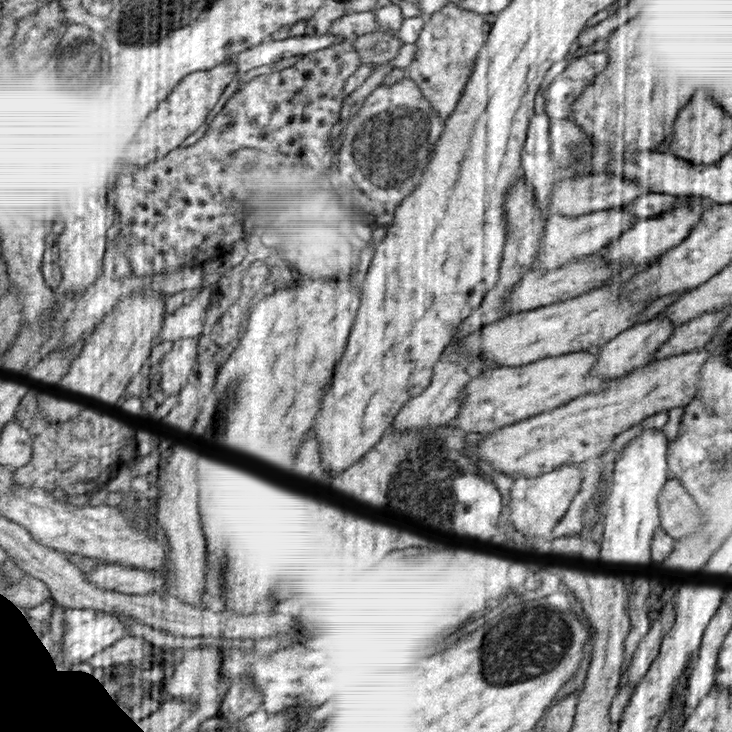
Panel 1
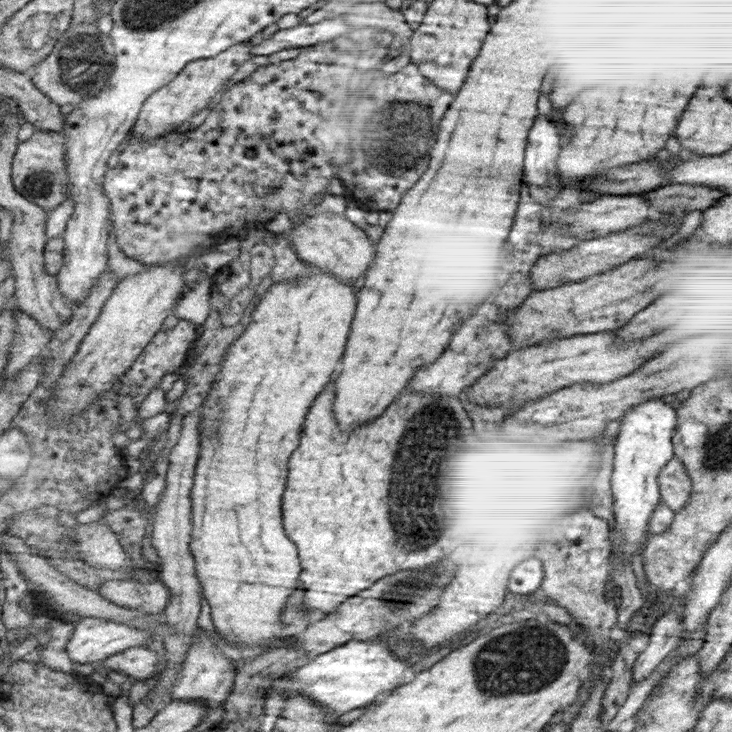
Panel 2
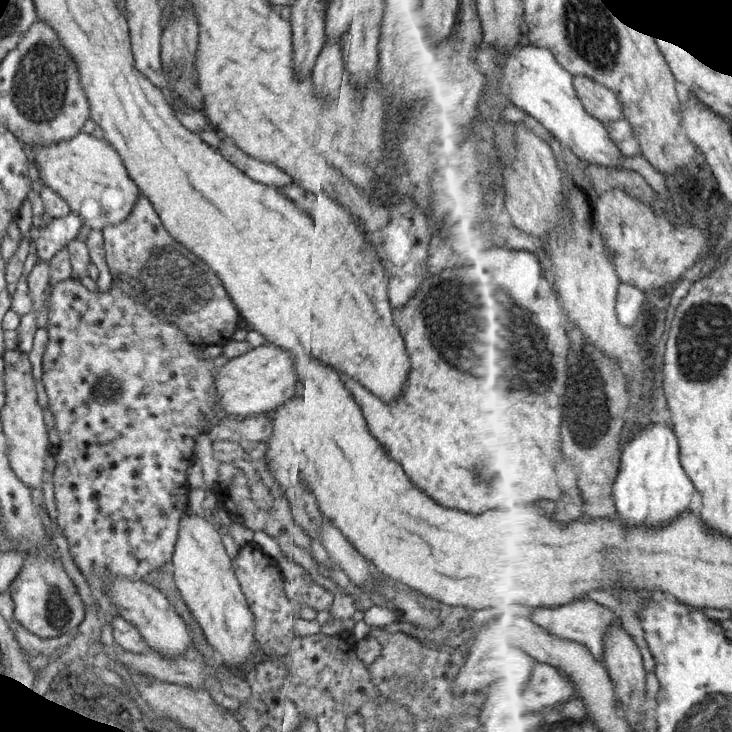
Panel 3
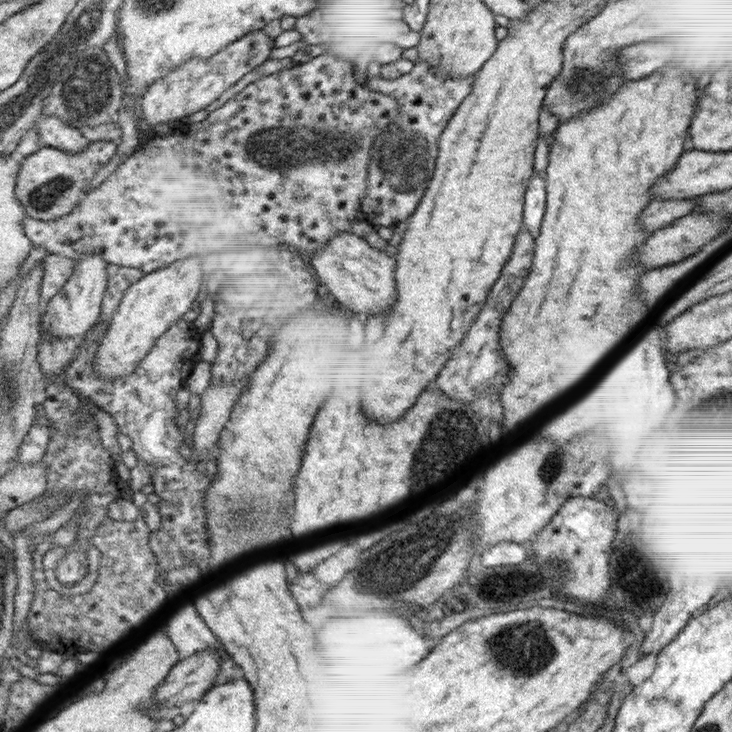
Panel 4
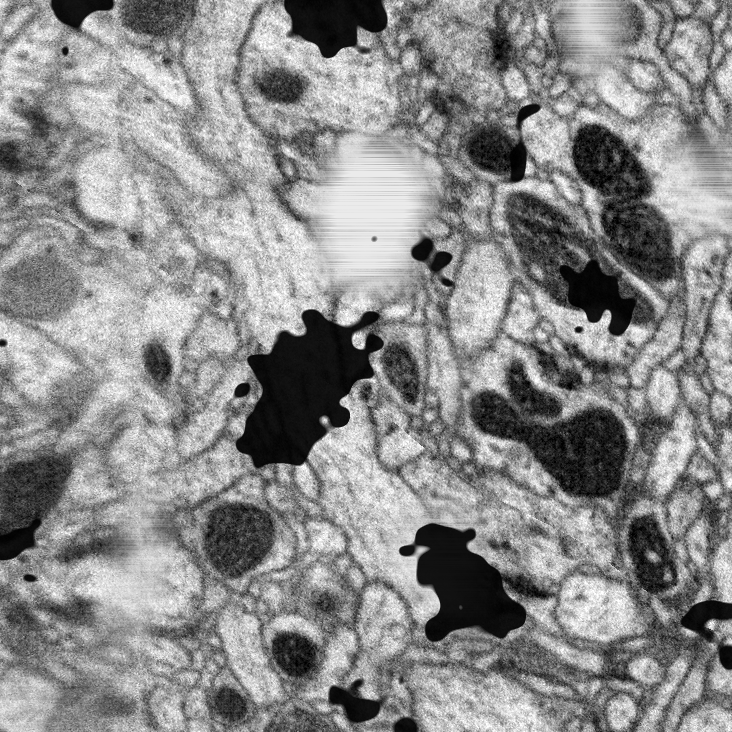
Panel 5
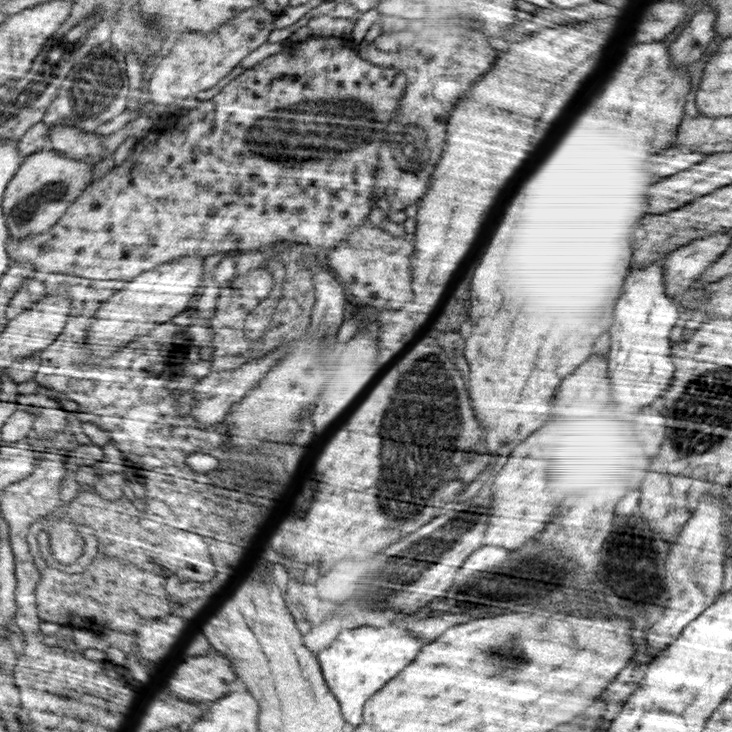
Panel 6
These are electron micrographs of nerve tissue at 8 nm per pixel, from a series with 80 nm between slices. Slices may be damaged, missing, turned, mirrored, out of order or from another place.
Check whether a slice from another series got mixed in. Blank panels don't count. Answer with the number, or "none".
5

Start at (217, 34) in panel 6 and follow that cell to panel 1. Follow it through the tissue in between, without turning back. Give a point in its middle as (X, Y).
(166, 129)

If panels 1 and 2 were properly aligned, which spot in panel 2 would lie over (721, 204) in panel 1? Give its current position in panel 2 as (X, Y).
(723, 196)

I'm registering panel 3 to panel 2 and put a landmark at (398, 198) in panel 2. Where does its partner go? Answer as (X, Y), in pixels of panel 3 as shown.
(228, 306)

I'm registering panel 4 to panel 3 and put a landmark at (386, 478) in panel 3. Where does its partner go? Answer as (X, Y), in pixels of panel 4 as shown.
(291, 458)

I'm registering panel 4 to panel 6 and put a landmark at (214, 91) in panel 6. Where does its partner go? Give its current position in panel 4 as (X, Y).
(211, 106)

